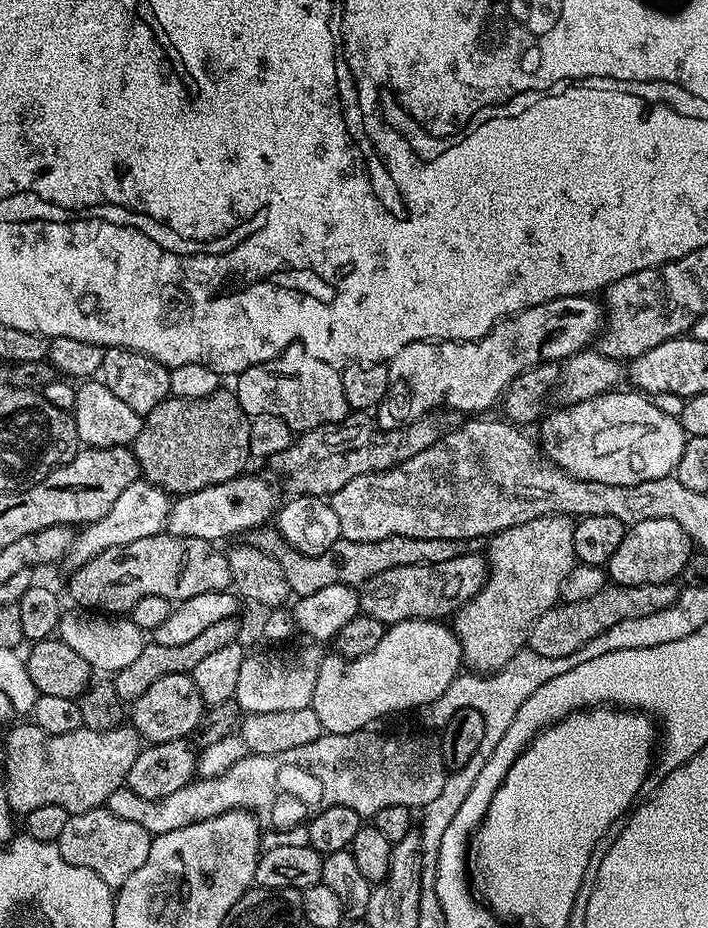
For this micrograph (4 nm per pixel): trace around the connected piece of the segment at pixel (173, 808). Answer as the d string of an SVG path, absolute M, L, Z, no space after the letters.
M365 730L362 732L351 732L350 734L334 734L329 732L323 736L318 737L314 742L310 742L310 746L298 746L295 750L282 750L282 754L266 754L265 756L253 756L251 754L245 755L240 761L234 763L225 773L218 777L210 777L208 779L198 778L191 784L182 786L182 790L174 790L174 794L163 796L157 800L143 800L138 798L138 794L134 794L134 790L130 790L127 786L114 790L114 794L110 794L107 807L114 814L118 814L118 818L126 818L126 822L138 822L146 829L147 832L152 833L153 836L161 836L170 830L178 830L187 824L193 824L199 820L206 818L214 818L221 816L223 812L250 812L257 820L267 822L272 820L275 816L285 816L285 821L292 822L300 811L308 812L307 814L315 814L321 812L323 808L330 806L350 806L350 810L354 810L362 818L374 818L378 814L378 810L386 810L386 806L406 806L413 810L423 809L430 802L434 802L434 798L438 798L438 794L442 794L444 783L446 782L449 771L444 766L444 759L440 753L439 743L435 739L432 740L428 736L387 736L384 732L372 732L376 730Z

